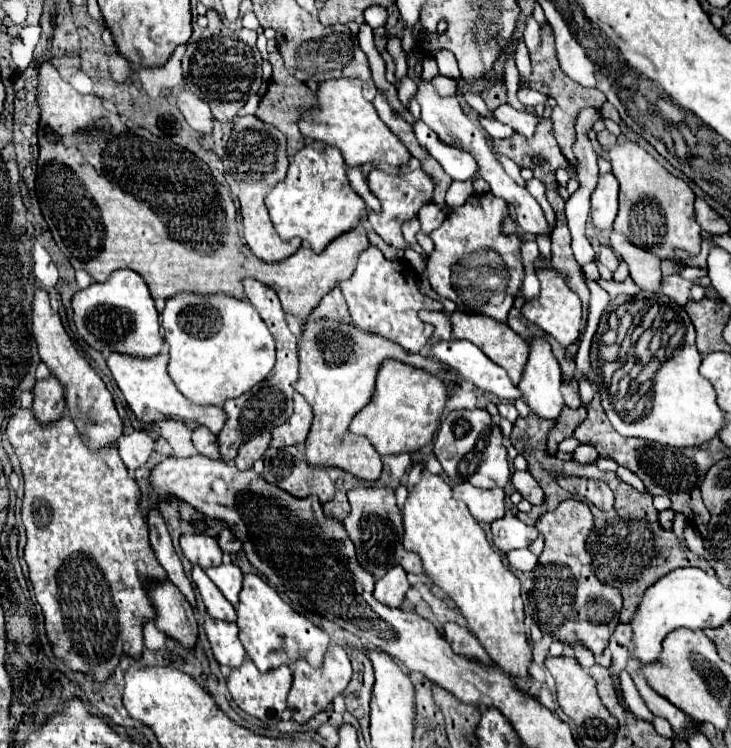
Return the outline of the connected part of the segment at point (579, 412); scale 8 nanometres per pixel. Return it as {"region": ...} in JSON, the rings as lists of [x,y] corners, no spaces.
{"region":[[[565,407],[559,415],[559,421],[557,425],[551,429],[549,433],[549,439],[547,439],[547,453],[549,455],[555,455],[557,453],[557,445],[565,439],[565,437],[571,437],[575,427],[581,425],[587,417],[587,409],[585,407],[579,407],[579,409],[569,409]]]}

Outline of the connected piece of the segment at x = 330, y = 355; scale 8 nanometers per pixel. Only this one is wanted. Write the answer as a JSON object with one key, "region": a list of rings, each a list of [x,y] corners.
{"region":[[[309,321],[305,323],[303,329],[303,339],[299,345],[299,381],[295,383],[297,393],[301,393],[305,397],[305,401],[311,405],[313,409],[313,425],[309,431],[309,437],[305,441],[305,463],[313,465],[313,467],[339,467],[347,473],[351,473],[353,477],[361,479],[361,481],[377,481],[381,477],[381,455],[375,451],[375,447],[369,443],[369,439],[361,437],[361,435],[353,435],[349,433],[349,423],[351,419],[359,413],[361,407],[365,407],[373,395],[373,385],[375,385],[375,377],[379,371],[379,365],[383,359],[393,357],[399,359],[403,363],[409,363],[413,367],[425,369],[429,373],[443,373],[443,363],[425,355],[411,355],[405,353],[401,349],[401,345],[385,339],[385,337],[377,337],[377,335],[369,335],[361,329],[357,329],[351,323],[343,323],[343,321]]]}

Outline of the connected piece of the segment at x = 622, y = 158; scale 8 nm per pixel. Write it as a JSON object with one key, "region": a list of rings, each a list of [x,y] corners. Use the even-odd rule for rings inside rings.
{"region":[[[623,143],[615,145],[607,153],[613,173],[621,185],[619,189],[619,213],[613,223],[613,231],[623,233],[633,245],[657,255],[661,261],[671,261],[675,265],[685,265],[675,251],[681,249],[691,257],[699,253],[701,247],[701,227],[695,221],[693,203],[695,193],[689,185],[661,167],[641,145]]]}

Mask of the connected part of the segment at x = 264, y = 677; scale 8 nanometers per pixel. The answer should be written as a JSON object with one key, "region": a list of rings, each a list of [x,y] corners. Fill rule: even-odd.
{"region":[[[247,659],[241,667],[231,671],[231,675],[227,679],[227,687],[229,687],[231,697],[237,703],[237,707],[241,707],[245,713],[249,713],[249,715],[253,715],[273,727],[281,721],[281,713],[287,707],[287,693],[291,689],[291,681],[293,681],[293,673],[289,667],[279,667],[275,671],[261,673],[255,667],[255,663]]]}

